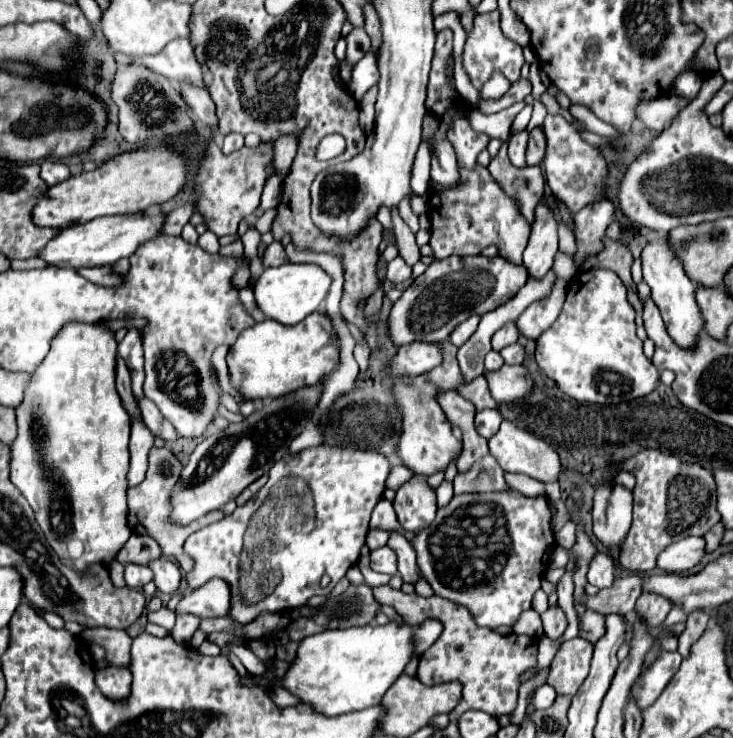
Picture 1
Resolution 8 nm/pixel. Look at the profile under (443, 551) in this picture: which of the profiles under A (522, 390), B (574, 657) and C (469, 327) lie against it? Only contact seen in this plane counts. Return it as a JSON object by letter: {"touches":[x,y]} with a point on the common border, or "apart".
{"A":"apart","B":"apart","C":"apart"}

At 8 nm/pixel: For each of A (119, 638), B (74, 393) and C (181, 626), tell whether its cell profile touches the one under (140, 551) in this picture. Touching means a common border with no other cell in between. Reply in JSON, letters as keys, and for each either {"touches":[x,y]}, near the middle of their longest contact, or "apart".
{"A":"apart","B":{"touches":[122,545]},"C":"apart"}

